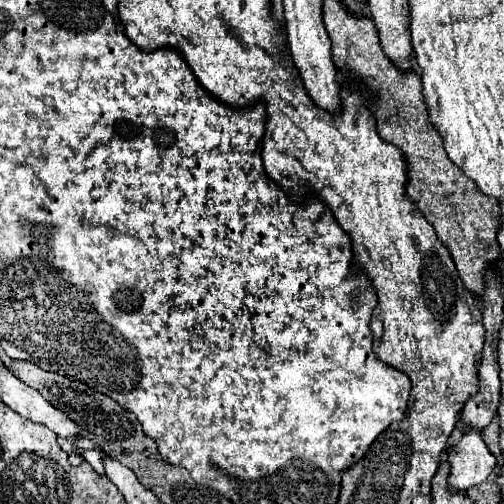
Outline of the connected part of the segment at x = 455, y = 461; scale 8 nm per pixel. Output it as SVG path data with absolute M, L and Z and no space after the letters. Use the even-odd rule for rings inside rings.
M468 430L460 442L448 450L450 460L450 486L454 490L468 490L488 478L496 468L494 454L488 450L482 432Z

